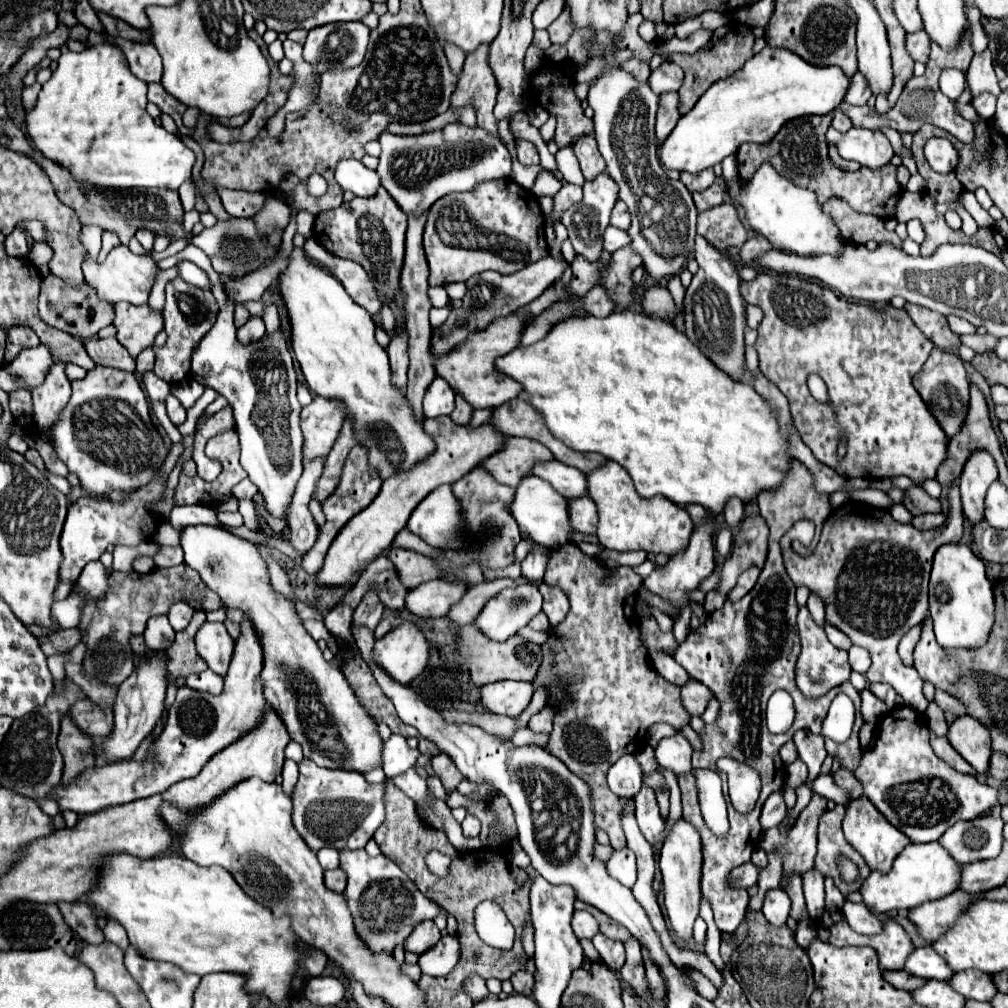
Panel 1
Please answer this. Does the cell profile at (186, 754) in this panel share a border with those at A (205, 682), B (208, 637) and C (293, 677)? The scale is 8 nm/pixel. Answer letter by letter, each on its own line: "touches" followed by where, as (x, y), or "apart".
A: touches (207, 693)
B: touches (231, 658)
C: touches (262, 656)

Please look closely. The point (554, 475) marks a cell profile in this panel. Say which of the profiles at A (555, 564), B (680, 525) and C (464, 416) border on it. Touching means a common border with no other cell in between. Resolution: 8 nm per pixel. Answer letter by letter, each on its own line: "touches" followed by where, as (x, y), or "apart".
A: apart
B: touches (586, 485)
C: apart

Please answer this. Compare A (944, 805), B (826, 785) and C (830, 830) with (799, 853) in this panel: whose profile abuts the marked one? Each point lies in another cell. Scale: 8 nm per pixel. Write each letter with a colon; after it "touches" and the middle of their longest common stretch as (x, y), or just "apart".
A: apart
B: touches (822, 795)
C: touches (817, 837)

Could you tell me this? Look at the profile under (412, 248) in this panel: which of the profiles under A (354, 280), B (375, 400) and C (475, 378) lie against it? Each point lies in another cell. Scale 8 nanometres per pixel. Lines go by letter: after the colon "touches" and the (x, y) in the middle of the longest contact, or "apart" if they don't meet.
A: apart
B: touches (410, 407)
C: touches (434, 368)

